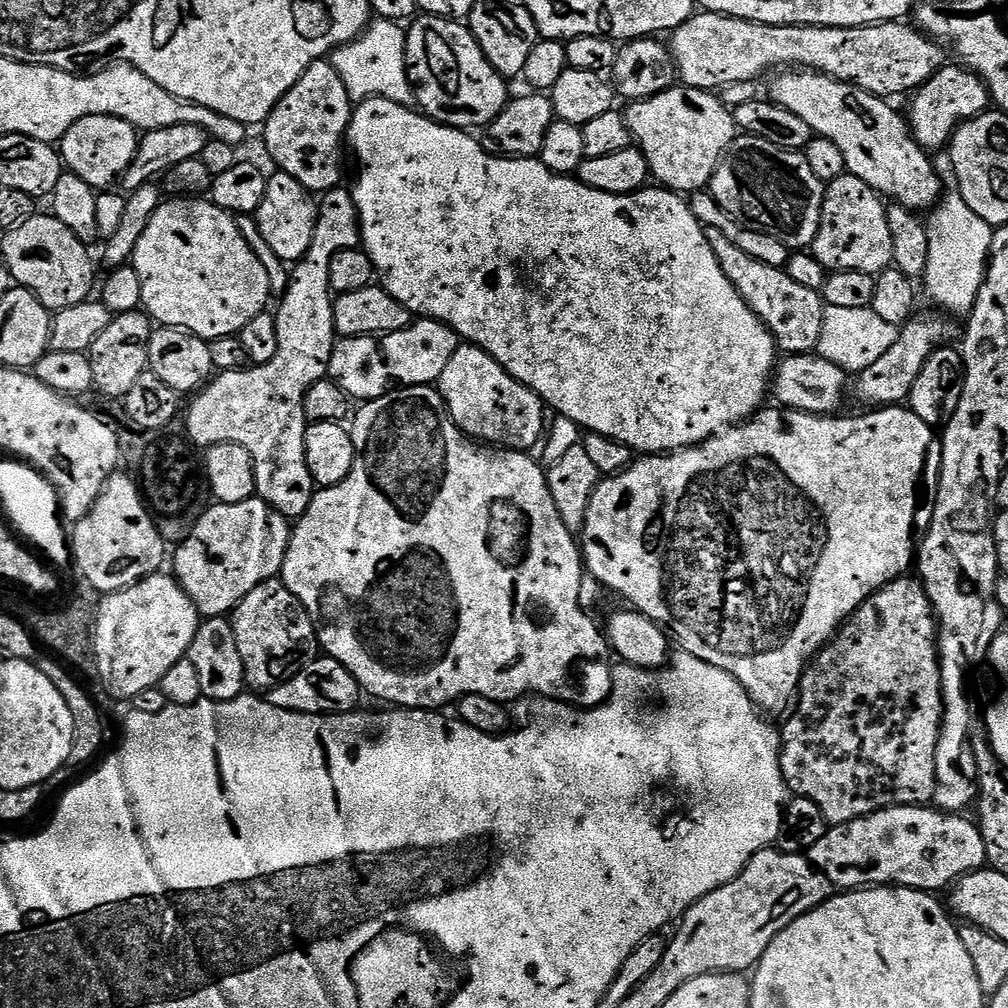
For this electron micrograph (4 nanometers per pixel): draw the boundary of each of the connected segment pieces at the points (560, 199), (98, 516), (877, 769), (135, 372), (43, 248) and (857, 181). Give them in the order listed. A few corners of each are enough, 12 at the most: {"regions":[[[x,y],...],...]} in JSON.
{"regions":[[[386,98],[360,242],[413,317],[636,454],[765,407],[776,340],[663,186]],[[123,470],[70,532],[100,594],[163,569],[165,537]],[[919,579],[800,677],[789,793],[832,826],[924,806],[944,721]],[[113,315],[86,353],[95,391],[130,394],[148,371],[153,321]],[[51,214],[5,236],[9,277],[53,313],[93,295],[92,256]],[[857,176],[827,181],[810,253],[829,273],[893,267],[888,210]]]}

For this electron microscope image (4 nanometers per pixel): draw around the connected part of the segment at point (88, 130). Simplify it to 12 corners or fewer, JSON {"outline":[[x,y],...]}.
{"outline":[[78,118],[58,142],[65,169],[111,189],[134,162],[133,124]]}

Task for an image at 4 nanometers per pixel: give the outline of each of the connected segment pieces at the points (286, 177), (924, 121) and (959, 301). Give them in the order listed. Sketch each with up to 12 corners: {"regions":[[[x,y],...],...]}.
{"regions":[[[290,174],[268,176],[254,215],[282,261],[314,242],[318,200]],[[945,63],[911,97],[906,119],[925,150],[990,108],[976,73]],[[945,191],[922,277],[937,309],[971,312],[993,225]]]}

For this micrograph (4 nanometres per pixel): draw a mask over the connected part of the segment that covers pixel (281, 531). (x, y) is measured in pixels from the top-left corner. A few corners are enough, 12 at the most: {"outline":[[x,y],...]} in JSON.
{"outline":[[216,502],[175,549],[204,618],[279,577],[289,517]]}

